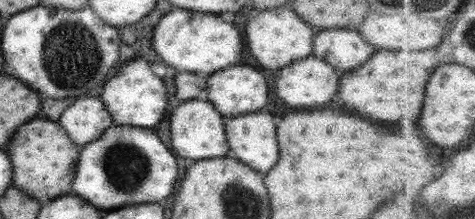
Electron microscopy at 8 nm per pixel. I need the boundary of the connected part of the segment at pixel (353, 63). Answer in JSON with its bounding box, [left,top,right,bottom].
[311,29,373,70]

